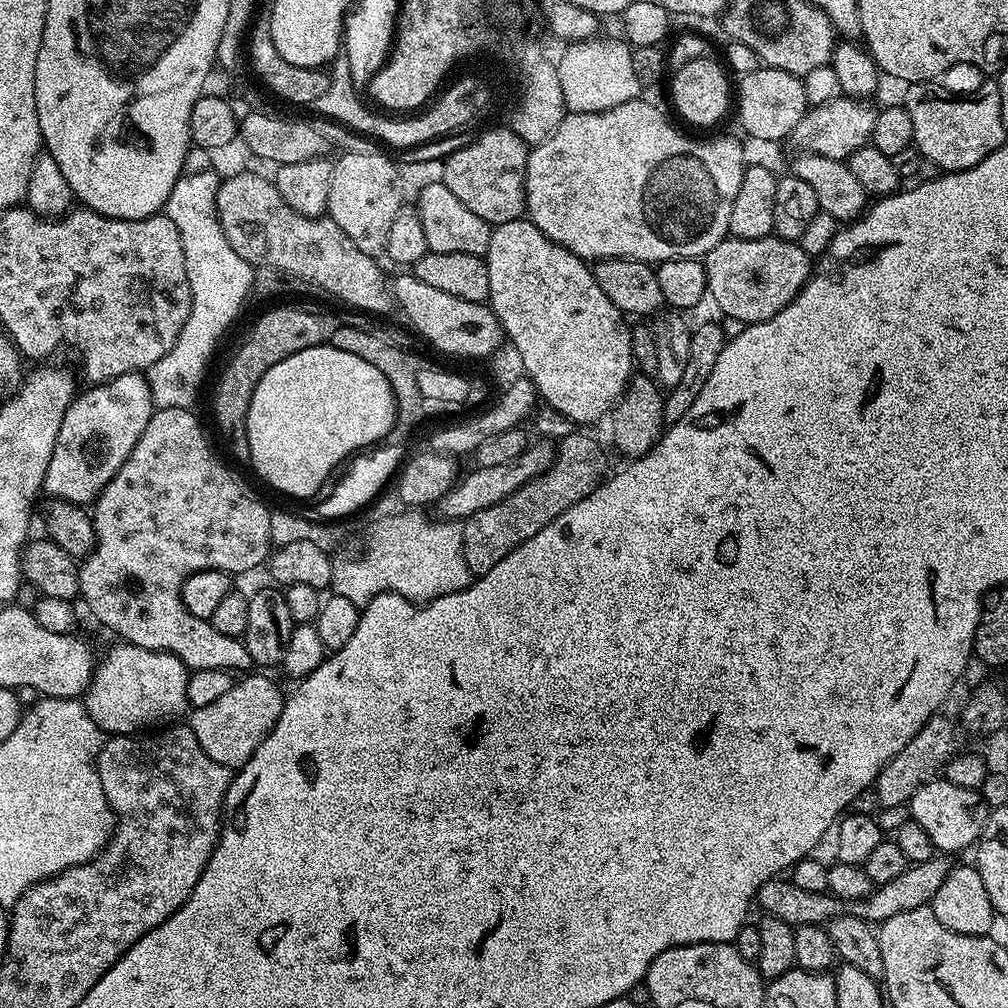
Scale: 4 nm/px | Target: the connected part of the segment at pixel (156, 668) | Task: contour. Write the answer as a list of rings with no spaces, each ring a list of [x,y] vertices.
[[[116,642],[104,657],[99,657],[83,706],[104,734],[131,736],[151,729],[148,728],[151,724],[168,726],[189,707],[186,694],[189,675],[190,669],[174,654]]]

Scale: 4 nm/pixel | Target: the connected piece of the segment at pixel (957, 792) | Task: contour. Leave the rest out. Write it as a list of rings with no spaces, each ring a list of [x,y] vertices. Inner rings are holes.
[[[937,778],[931,780],[929,784],[924,784],[917,790],[910,801],[911,819],[918,822],[918,826],[922,826],[922,830],[926,830],[926,834],[930,834],[930,840],[934,842],[937,853],[953,854],[952,852],[960,852],[963,848],[971,849],[973,845],[979,841],[985,824],[988,823],[989,807],[980,797],[979,791],[974,788],[963,788],[962,786],[954,786],[954,782]]]

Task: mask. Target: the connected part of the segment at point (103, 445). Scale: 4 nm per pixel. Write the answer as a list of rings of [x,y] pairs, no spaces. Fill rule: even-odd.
[[[139,372],[85,389],[73,398],[62,418],[62,430],[58,430],[43,486],[49,497],[81,506],[95,502],[110,478],[122,470],[122,462],[130,458],[130,450],[142,438],[142,430],[146,430],[154,411],[148,377]]]

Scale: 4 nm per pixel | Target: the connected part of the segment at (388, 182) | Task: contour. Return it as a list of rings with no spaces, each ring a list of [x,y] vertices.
[[[341,151],[335,157],[330,174],[330,198],[327,215],[367,256],[379,257],[386,246],[386,237],[394,223],[394,214],[405,203],[402,186],[399,185],[397,161],[380,152]]]

